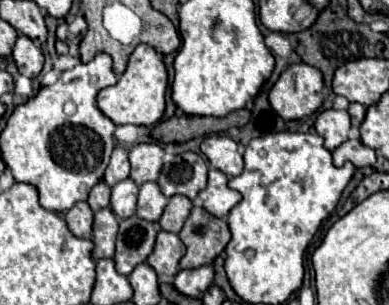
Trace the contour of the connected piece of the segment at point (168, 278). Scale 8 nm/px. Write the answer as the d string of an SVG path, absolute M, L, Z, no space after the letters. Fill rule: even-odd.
M159 230L155 248L147 258L147 264L157 272L159 282L171 284L173 276L179 272L179 260L185 254L185 246L177 234Z

